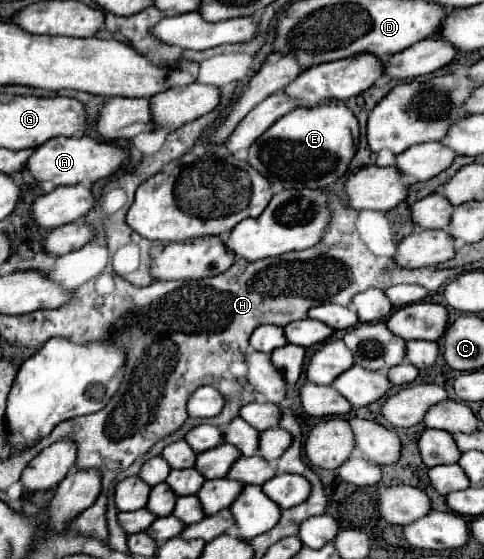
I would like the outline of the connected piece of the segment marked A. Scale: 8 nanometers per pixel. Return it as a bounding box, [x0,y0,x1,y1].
[24,136,128,186]

